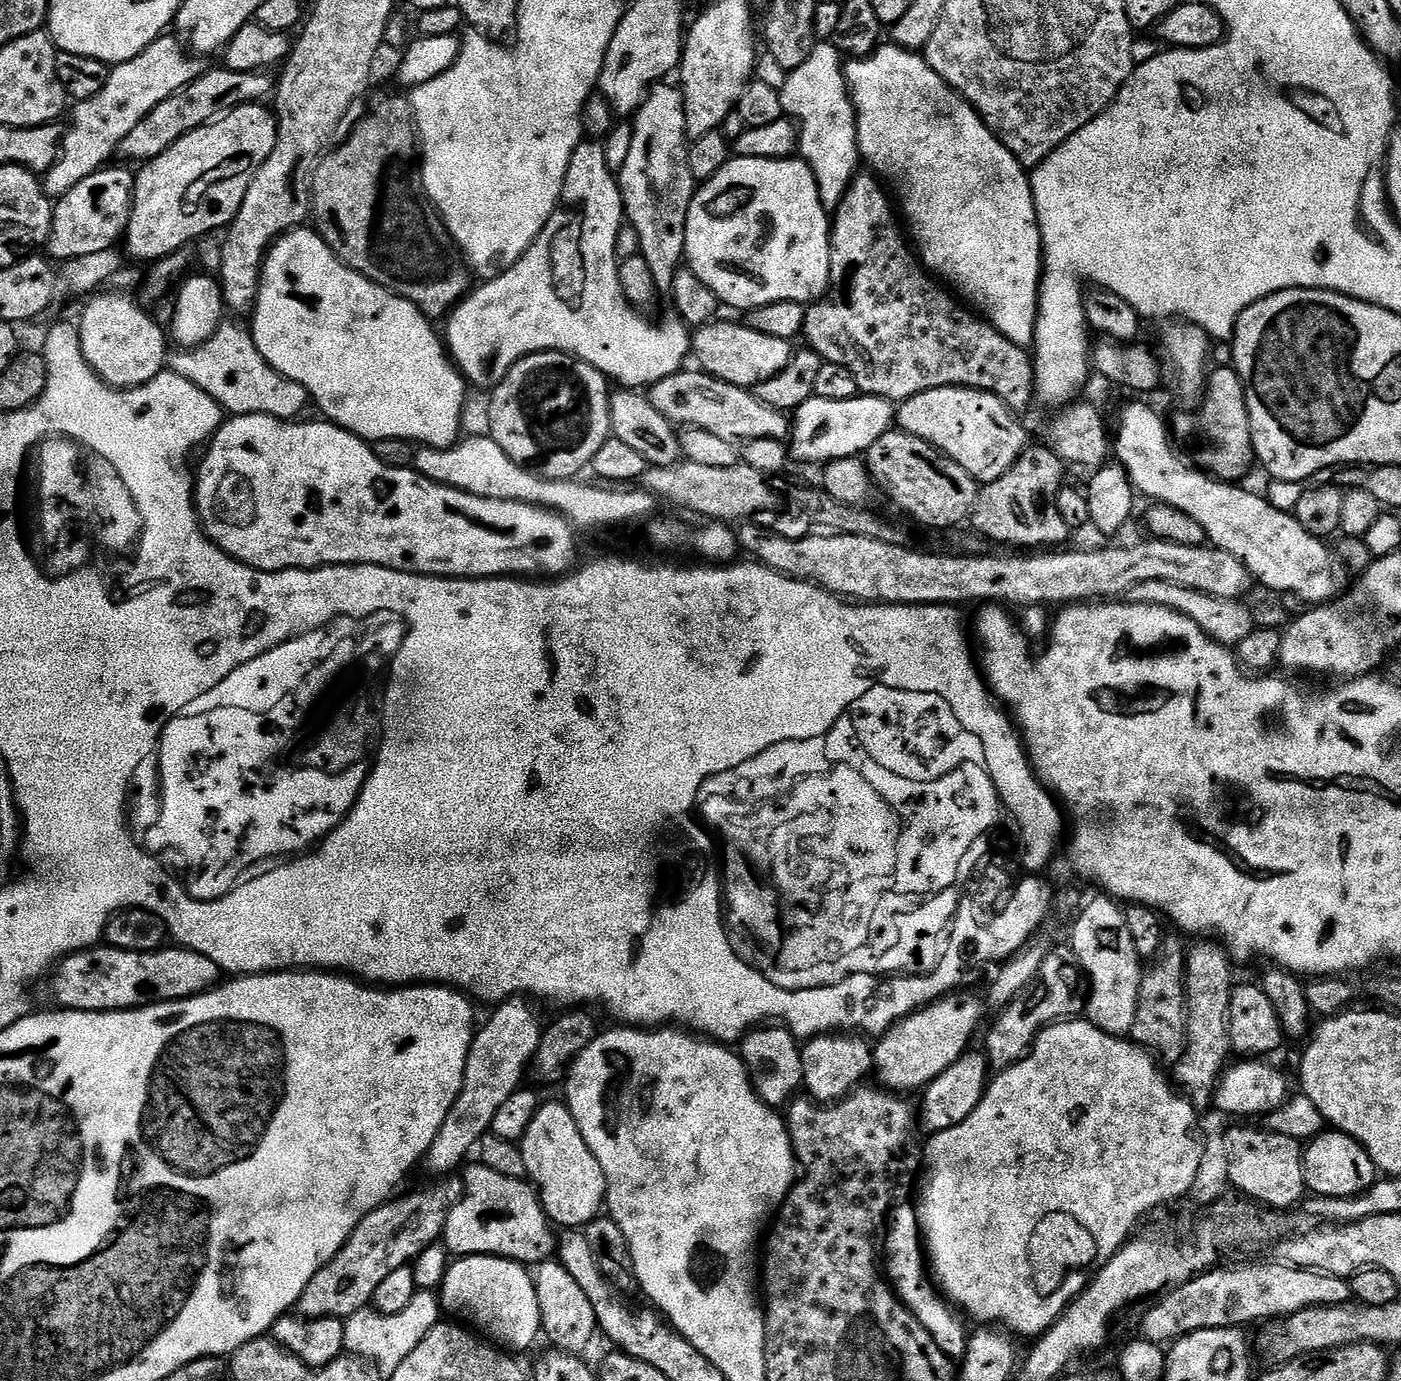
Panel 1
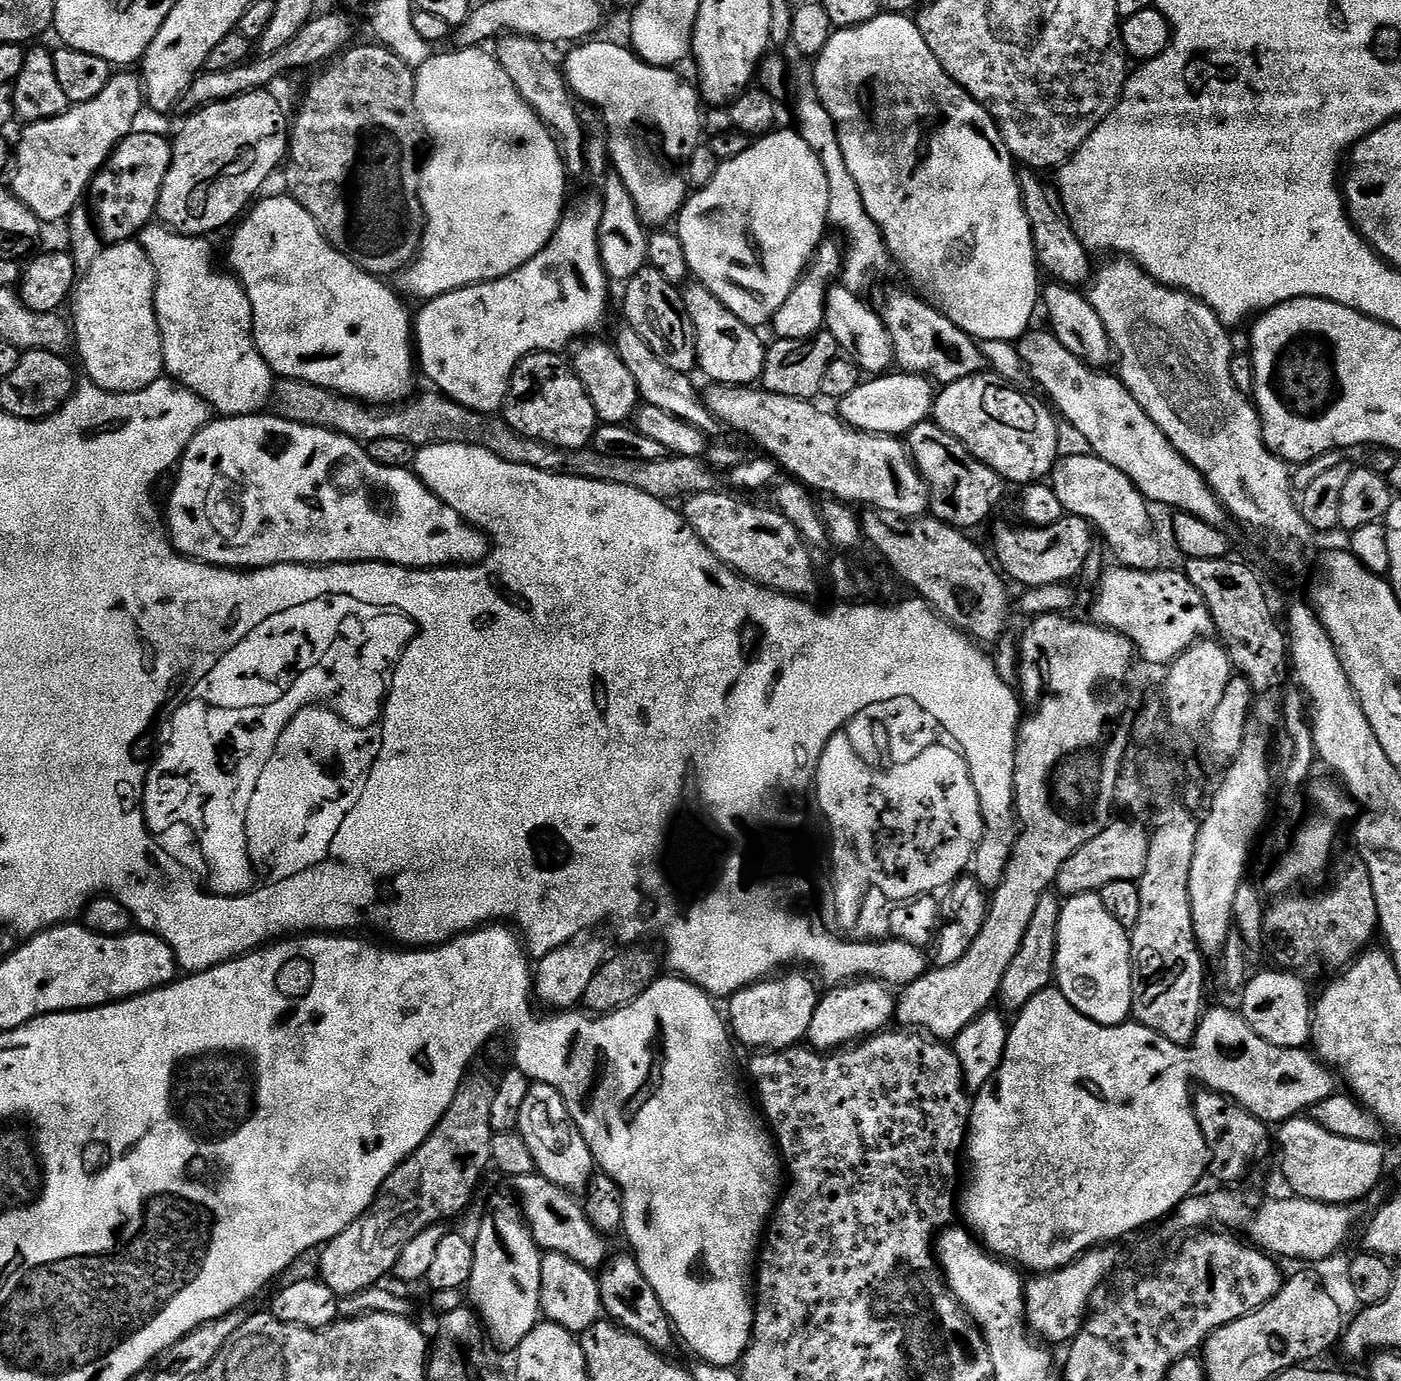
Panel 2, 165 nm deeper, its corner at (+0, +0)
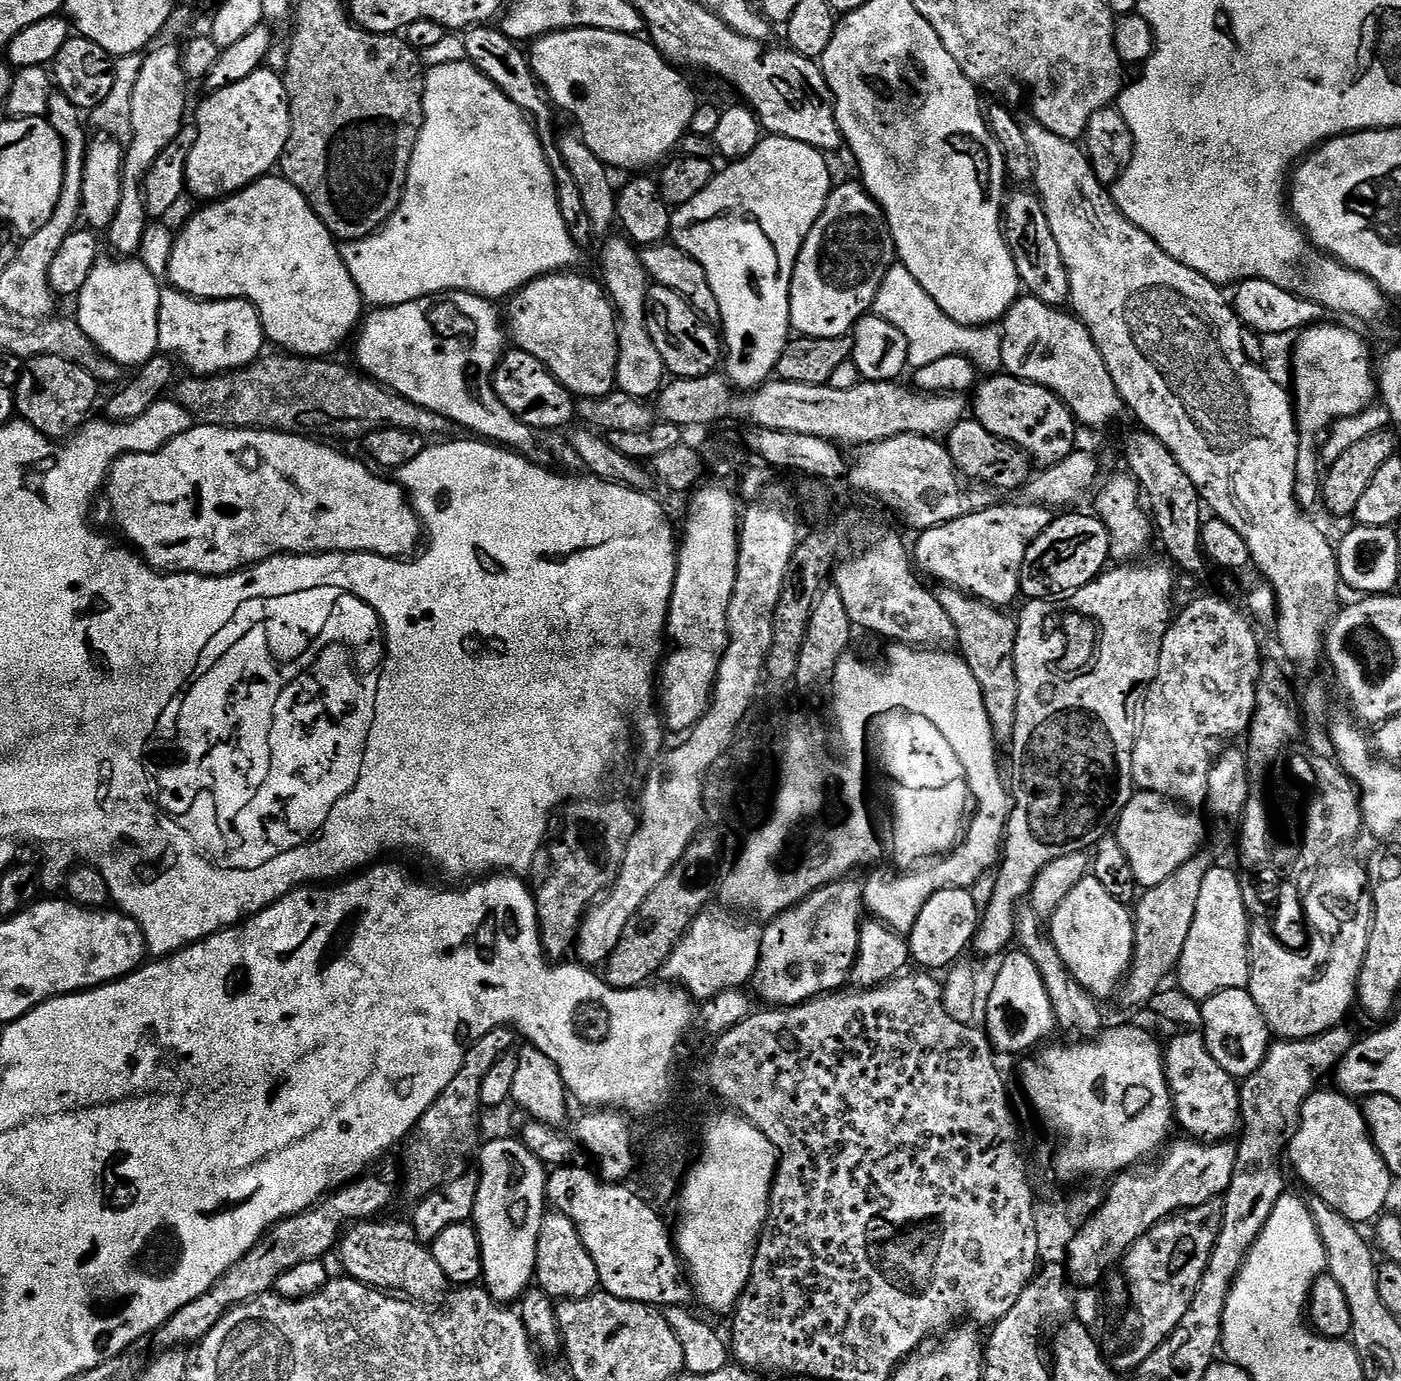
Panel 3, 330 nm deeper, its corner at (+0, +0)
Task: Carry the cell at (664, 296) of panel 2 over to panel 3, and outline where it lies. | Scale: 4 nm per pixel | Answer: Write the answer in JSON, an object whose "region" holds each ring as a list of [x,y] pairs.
{"region":[[[652,284],[646,294],[646,304],[644,306],[644,322],[654,346],[658,346],[658,354],[662,354],[662,362],[665,369],[673,377],[685,380],[686,378],[698,378],[699,376],[711,376],[717,371],[722,360],[722,340],[711,323],[703,320],[681,296],[674,294],[661,284]]]}

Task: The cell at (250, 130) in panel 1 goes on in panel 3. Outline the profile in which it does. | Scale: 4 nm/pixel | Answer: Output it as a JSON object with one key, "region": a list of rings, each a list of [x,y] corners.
{"region":[[[265,66],[250,74],[250,78],[242,78],[242,82],[234,82],[205,97],[196,112],[196,141],[188,152],[184,182],[189,193],[193,192],[198,199],[204,200],[200,202],[215,202],[241,192],[246,185],[269,175],[279,165],[290,138],[292,119],[281,73],[272,72]]]}

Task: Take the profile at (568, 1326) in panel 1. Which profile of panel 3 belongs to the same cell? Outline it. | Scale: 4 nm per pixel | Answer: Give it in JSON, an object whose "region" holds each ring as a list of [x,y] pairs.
{"region":[[[552,1210],[545,1215],[537,1244],[535,1283],[553,1301],[586,1298],[600,1288],[600,1279],[588,1251],[580,1242],[576,1227]]]}

